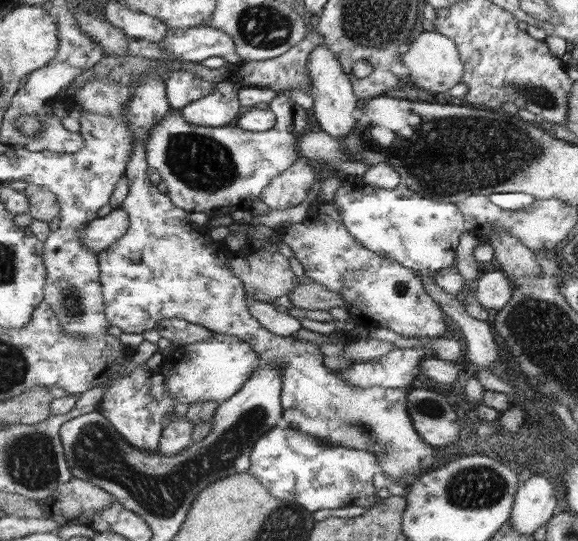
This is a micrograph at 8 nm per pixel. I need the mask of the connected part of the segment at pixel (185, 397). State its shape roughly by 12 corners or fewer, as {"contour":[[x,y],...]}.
{"contour":[[214,333],[165,358],[171,421],[220,404],[259,369],[239,336]]}

